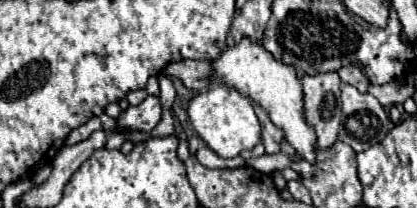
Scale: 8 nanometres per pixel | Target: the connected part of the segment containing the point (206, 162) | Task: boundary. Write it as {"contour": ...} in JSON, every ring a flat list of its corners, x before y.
{"contour":[[201,146,197,152,195,152,197,160,205,166,205,168,239,168,245,164,245,160,241,156,235,156,235,158,219,158,213,150,209,150,207,146]]}

